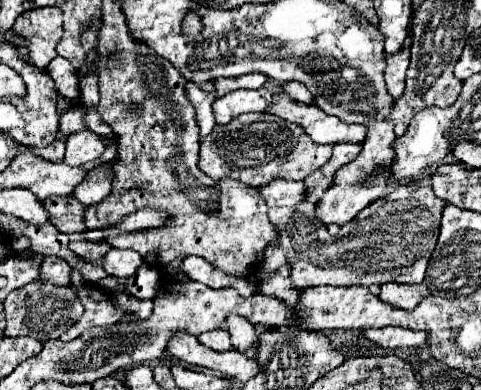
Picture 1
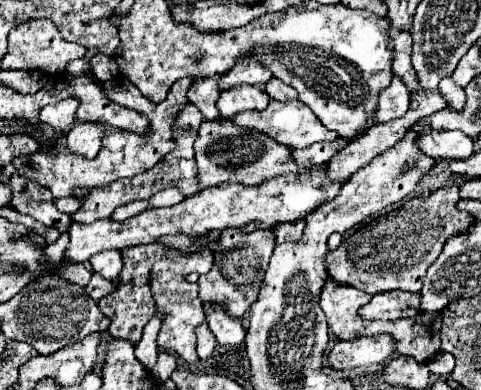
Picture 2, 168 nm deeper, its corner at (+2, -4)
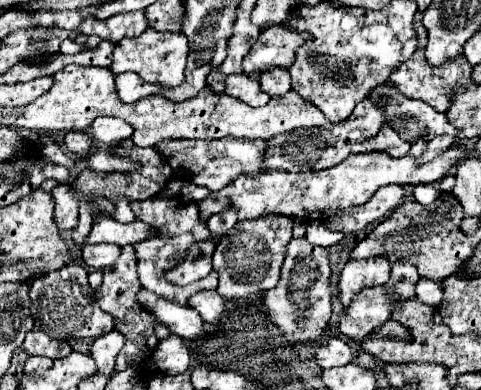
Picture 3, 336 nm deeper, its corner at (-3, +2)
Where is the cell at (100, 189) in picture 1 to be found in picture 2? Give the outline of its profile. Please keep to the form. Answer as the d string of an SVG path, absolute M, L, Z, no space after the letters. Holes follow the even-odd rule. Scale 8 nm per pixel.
M74 196L56 198L56 200L54 200L54 204L56 204L56 208L58 208L60 212L64 212L64 214L68 214L68 216L72 216L72 214L82 206L82 202L80 202L80 200L76 200Z

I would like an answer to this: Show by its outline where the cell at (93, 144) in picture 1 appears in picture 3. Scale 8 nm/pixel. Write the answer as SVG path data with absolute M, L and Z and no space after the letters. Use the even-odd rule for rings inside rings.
M97 118L91 122L89 130L87 130L89 138L93 142L103 142L103 144L117 144L119 140L125 140L125 138L131 138L133 134L133 128L131 124L127 124L125 120L119 120L119 118Z

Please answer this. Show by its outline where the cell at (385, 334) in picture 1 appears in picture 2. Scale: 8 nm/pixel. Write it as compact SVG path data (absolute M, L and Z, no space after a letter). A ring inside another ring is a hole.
M388 334L358 338L354 342L336 342L328 354L328 366L334 370L350 370L382 364L394 352L394 340Z

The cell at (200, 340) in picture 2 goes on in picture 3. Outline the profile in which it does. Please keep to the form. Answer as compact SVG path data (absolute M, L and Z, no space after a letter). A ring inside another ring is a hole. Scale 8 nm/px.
M143 288L139 292L139 304L145 310L151 310L159 320L163 320L163 324L167 324L171 328L173 334L177 334L181 338L193 340L193 338L199 338L205 330L205 322L199 316L199 312L195 312L193 308L187 308L187 306L167 302Z

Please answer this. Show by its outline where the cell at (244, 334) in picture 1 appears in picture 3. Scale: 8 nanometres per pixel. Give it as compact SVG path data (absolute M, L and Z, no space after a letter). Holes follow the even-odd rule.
M201 290L195 296L191 296L189 306L195 308L205 322L209 324L219 324L225 300L215 292L215 290Z

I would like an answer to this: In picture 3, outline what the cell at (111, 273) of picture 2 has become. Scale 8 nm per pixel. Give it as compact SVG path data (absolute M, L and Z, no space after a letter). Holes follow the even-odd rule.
M93 244L91 248L83 248L83 262L93 270L103 270L117 262L121 248L117 244Z

